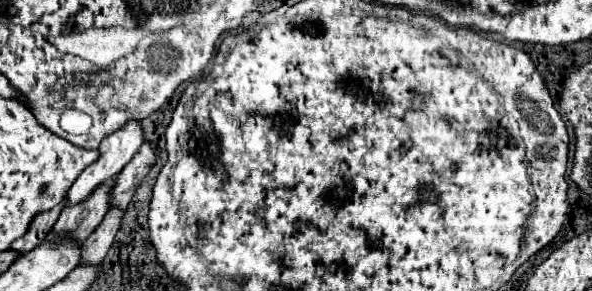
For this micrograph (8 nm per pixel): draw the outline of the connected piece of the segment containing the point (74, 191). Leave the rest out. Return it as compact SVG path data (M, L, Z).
M127 121L123 129L117 129L115 133L107 135L99 145L99 159L91 163L71 185L69 189L69 205L85 201L95 187L111 179L113 175L121 173L121 169L133 159L133 155L143 145L145 133L141 121Z

